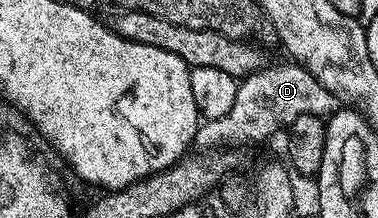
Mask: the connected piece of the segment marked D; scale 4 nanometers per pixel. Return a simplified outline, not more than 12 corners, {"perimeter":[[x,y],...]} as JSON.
{"perimeter":[[296,62],[237,85],[223,118],[198,125],[202,152],[259,142],[341,97]]}

